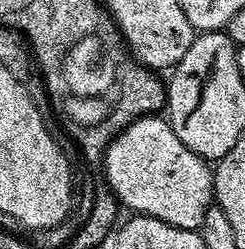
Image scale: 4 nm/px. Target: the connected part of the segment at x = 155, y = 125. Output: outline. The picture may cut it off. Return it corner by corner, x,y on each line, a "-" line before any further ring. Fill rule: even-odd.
162,117
137,119
111,141
104,156
105,182
109,183
118,196
123,208
131,207
131,212
151,215
173,227
198,231
204,221
204,213
208,213
214,203
214,172
207,160
192,153
192,149
188,149
188,145
184,145
184,141
176,137
165,118
158,118

